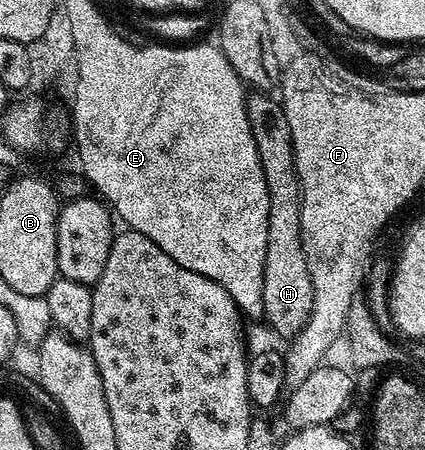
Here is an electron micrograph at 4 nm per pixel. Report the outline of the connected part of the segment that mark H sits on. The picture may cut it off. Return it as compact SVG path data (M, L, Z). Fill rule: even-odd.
M261 91L246 98L252 137L259 150L263 175L267 184L268 225L266 261L263 263L264 320L284 339L292 339L304 328L313 306L311 271L307 271L307 255L302 243L302 195L294 163L291 127L280 102Z

